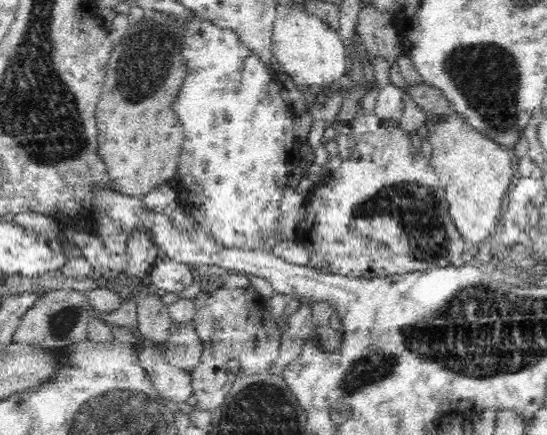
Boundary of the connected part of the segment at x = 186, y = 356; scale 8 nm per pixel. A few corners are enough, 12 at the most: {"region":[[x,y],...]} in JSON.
{"region":[[193,322],[172,324],[165,351],[170,364],[191,371],[201,338]]}

